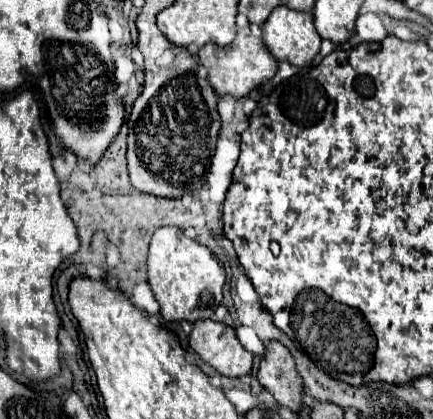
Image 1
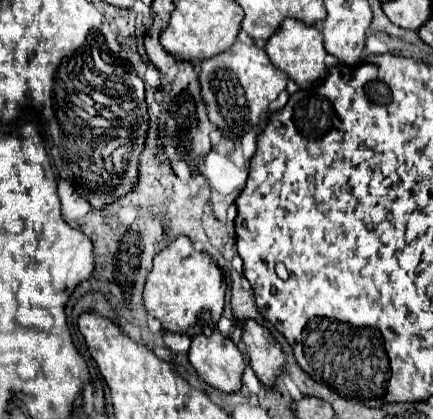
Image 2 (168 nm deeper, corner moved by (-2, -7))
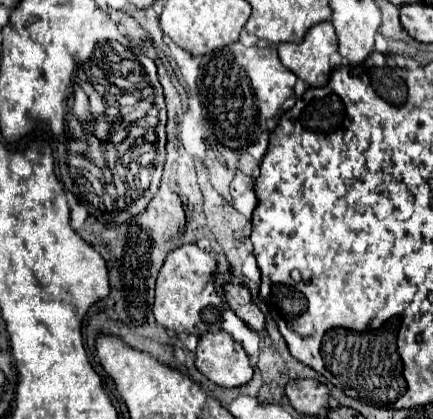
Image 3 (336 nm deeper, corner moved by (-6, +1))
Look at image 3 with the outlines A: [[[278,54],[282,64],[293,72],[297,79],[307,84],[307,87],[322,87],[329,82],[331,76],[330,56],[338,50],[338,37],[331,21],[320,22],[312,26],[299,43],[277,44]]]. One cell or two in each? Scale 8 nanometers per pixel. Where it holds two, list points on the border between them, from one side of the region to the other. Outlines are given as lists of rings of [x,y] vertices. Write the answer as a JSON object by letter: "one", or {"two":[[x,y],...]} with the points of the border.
{"A":"one"}

